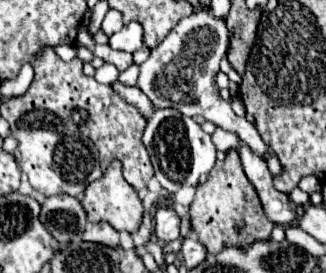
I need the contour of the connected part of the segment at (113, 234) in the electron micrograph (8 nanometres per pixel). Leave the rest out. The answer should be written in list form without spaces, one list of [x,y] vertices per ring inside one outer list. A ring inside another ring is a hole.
[[[98,222],[98,224],[90,224],[84,234],[82,240],[86,242],[96,242],[96,244],[104,244],[108,248],[118,248],[118,232],[108,224],[108,222]]]

